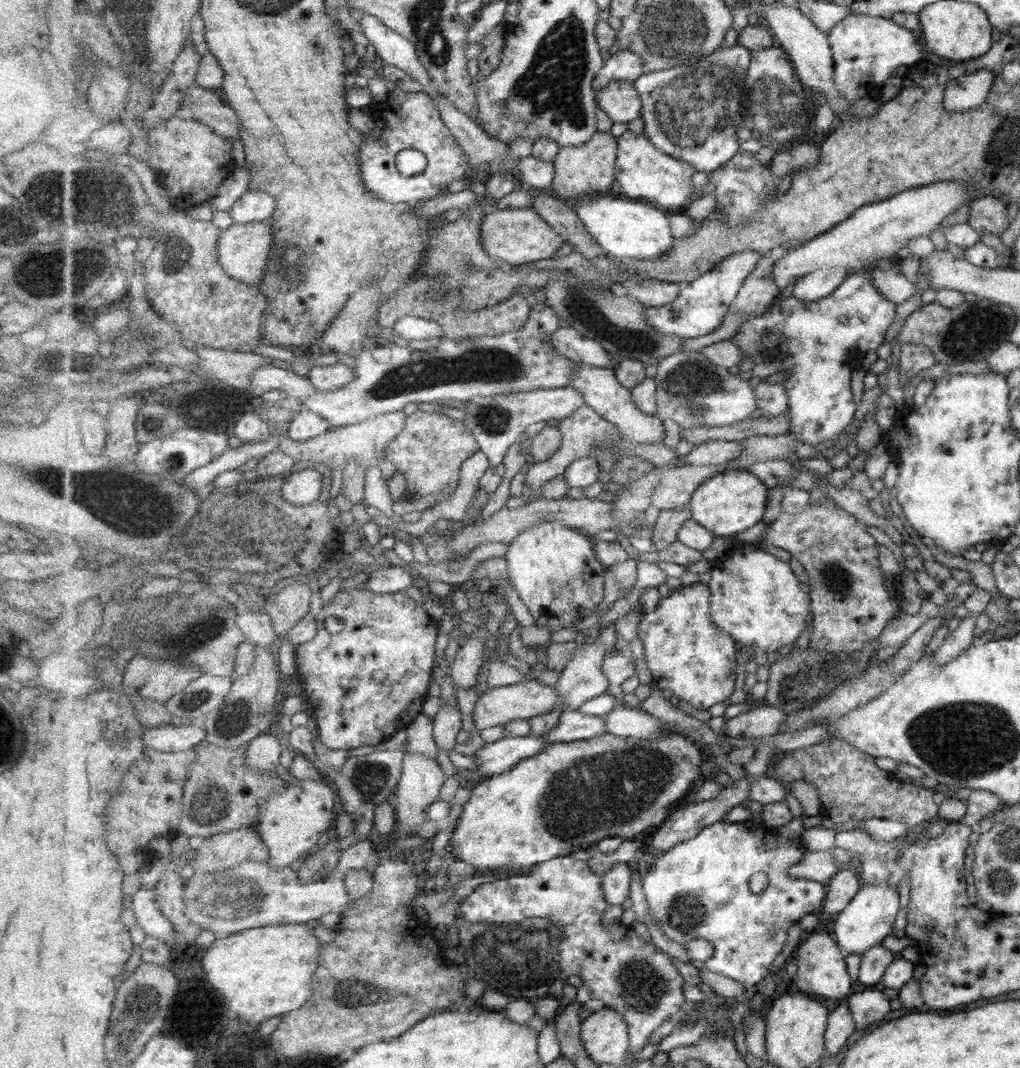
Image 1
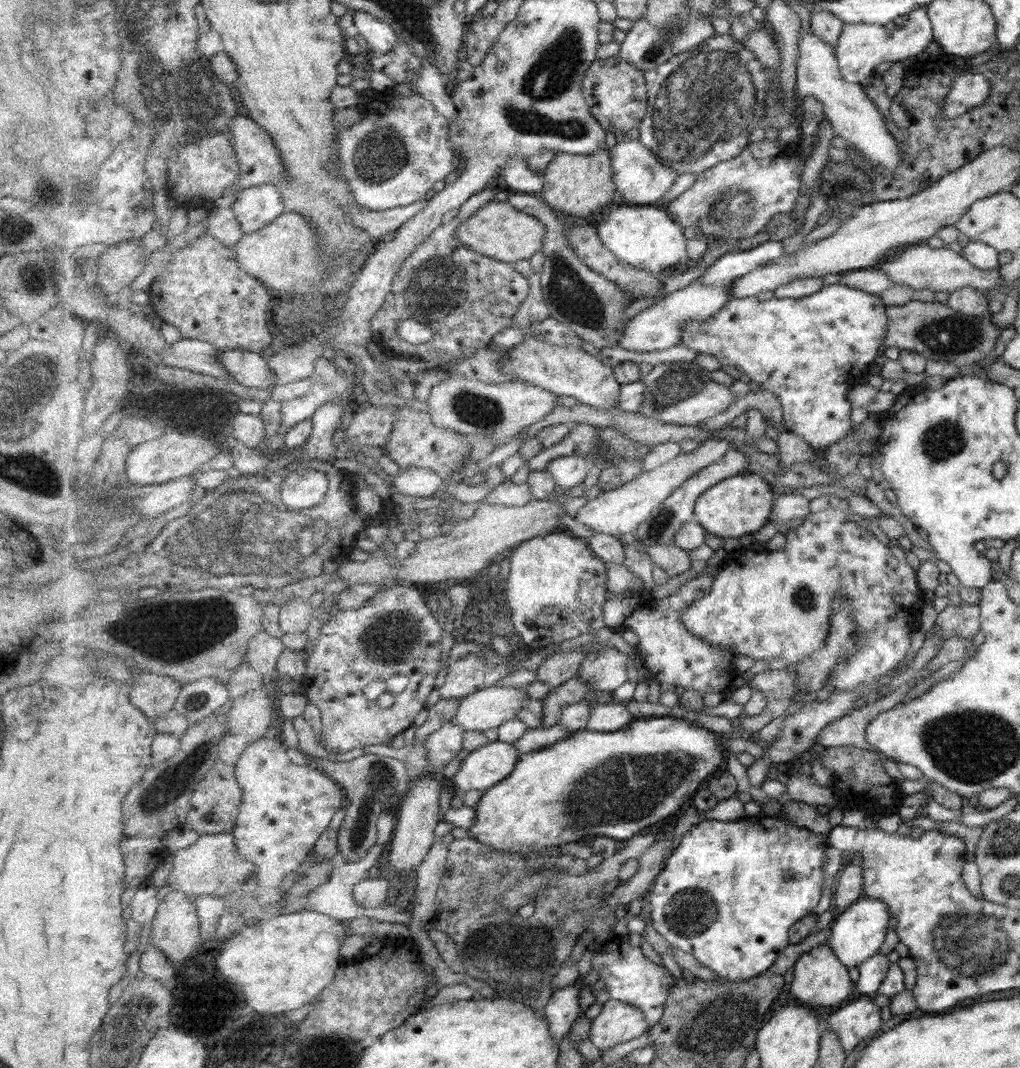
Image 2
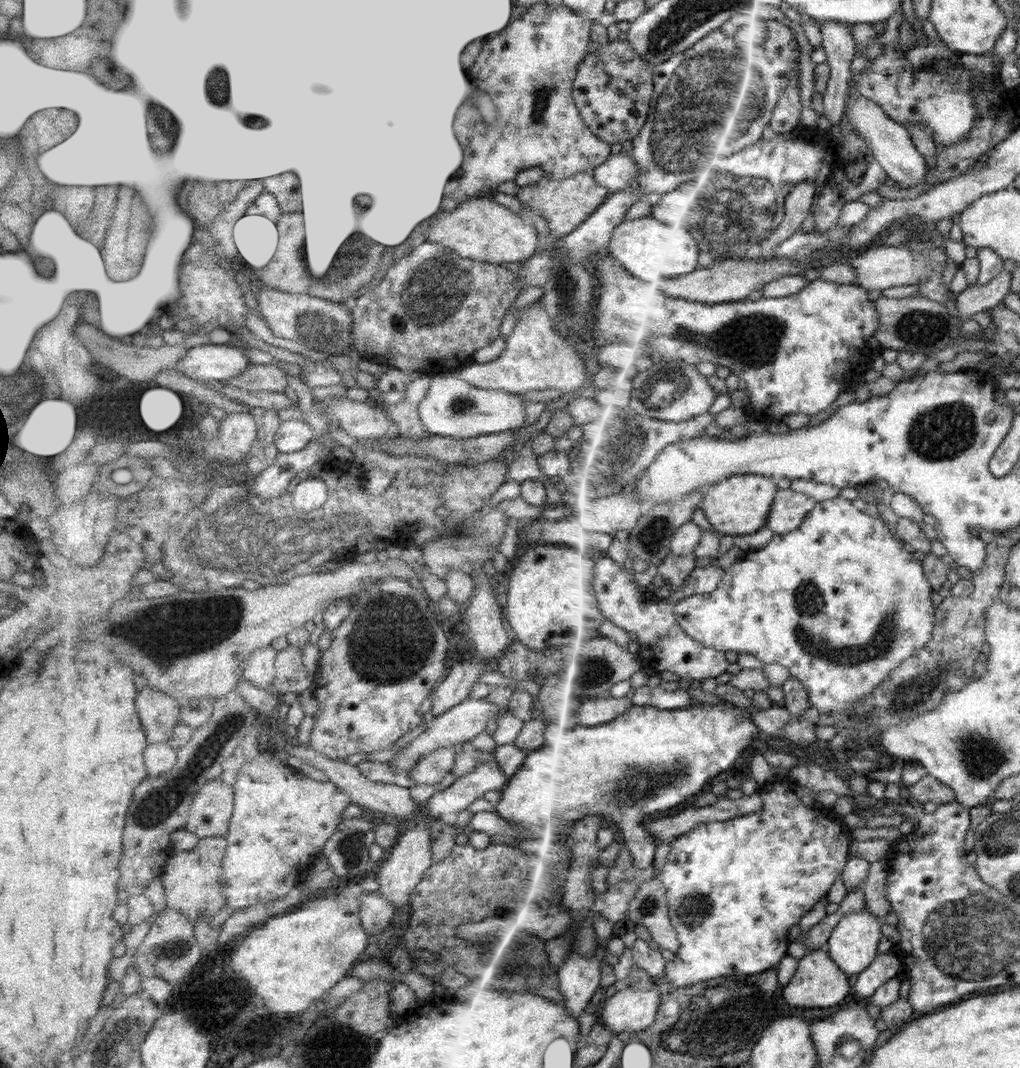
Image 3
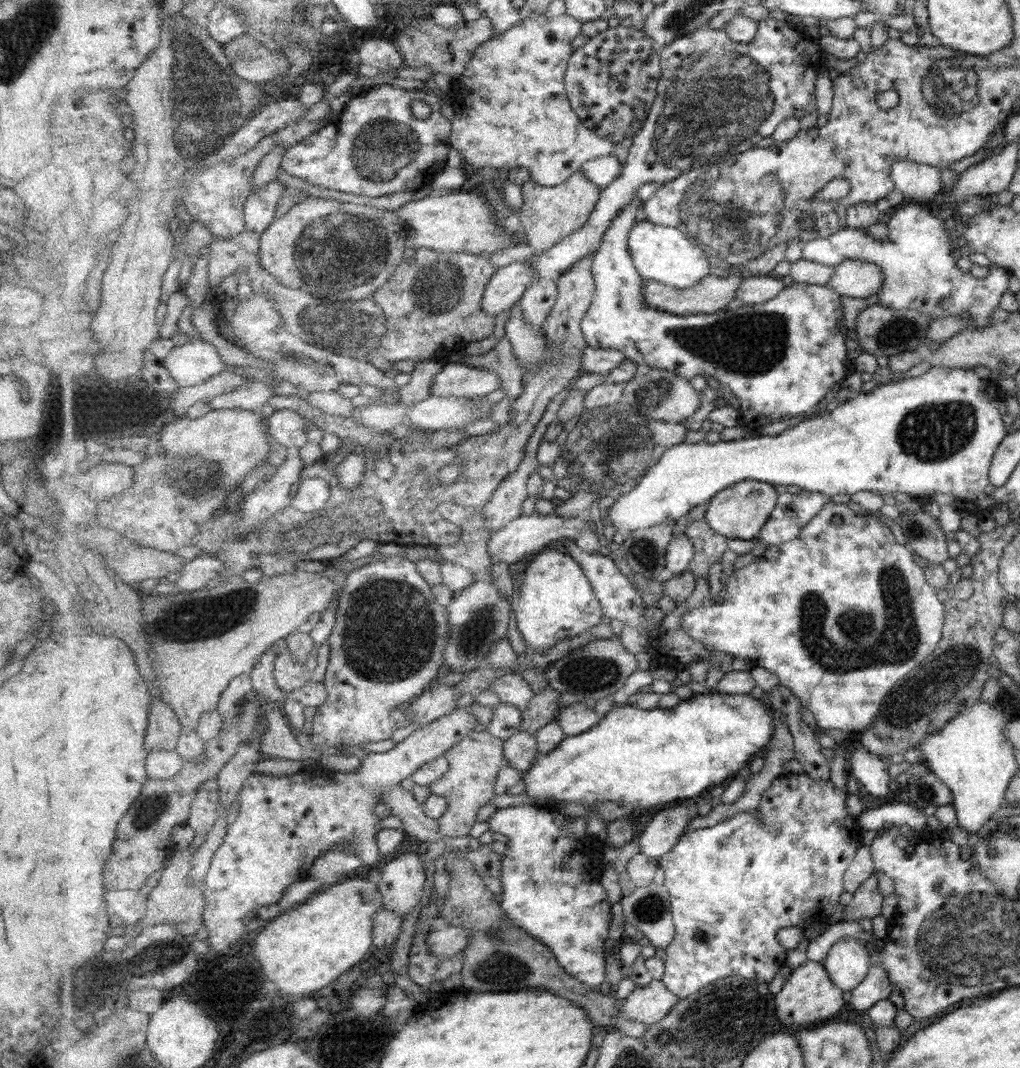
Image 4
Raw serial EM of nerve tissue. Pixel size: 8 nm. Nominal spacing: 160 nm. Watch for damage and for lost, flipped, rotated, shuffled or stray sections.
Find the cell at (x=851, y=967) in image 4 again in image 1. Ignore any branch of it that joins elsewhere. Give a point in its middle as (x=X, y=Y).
(x=862, y=926)

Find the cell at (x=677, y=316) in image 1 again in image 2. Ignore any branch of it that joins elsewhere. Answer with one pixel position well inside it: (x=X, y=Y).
(x=660, y=327)

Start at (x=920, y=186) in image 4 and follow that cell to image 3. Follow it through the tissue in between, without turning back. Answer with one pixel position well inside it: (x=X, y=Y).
(x=891, y=144)

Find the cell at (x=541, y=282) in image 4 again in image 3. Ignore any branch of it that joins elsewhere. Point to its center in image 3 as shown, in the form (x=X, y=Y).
(x=537, y=359)

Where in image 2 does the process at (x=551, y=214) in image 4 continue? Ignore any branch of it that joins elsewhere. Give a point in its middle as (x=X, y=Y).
(x=576, y=186)

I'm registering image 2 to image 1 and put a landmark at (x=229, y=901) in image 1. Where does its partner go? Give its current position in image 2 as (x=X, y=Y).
(x=229, y=901)

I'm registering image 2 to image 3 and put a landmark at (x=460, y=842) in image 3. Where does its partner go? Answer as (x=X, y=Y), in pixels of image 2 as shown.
(x=461, y=838)

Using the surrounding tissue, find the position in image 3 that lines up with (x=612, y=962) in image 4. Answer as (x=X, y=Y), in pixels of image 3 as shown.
(x=613, y=958)

